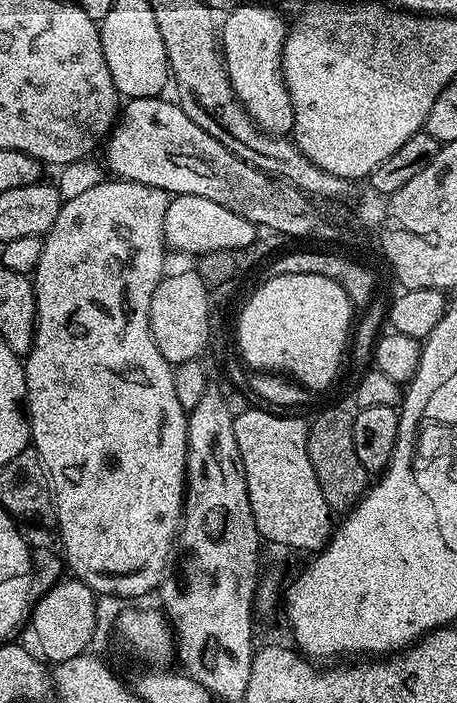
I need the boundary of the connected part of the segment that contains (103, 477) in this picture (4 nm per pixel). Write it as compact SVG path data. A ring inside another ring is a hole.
M119 178L109 179L82 189L69 200L67 197L60 205L60 213L54 226L43 237L42 258L38 258L38 266L31 277L32 289L36 295L36 333L32 349L23 361L24 395L30 440L38 450L40 461L48 470L56 502L56 524L62 556L71 575L92 588L96 594L130 598L144 596L147 592L155 593L159 589L178 540L188 475L188 412L182 402L178 402L178 394L174 394L173 365L162 358L150 330L150 298L154 298L158 282L166 275L164 223L170 196L154 186Z

